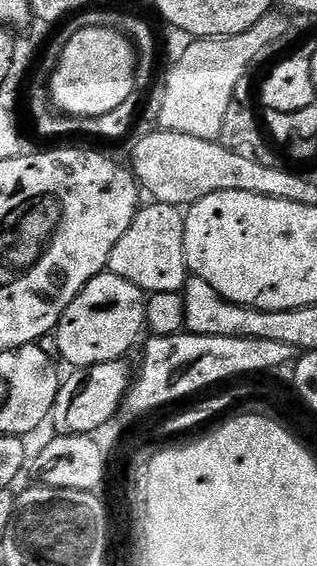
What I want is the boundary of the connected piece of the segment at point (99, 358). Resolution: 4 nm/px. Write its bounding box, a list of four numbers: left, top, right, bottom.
[55,273,146,369]

